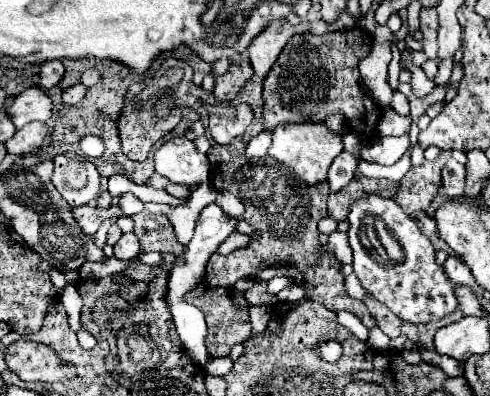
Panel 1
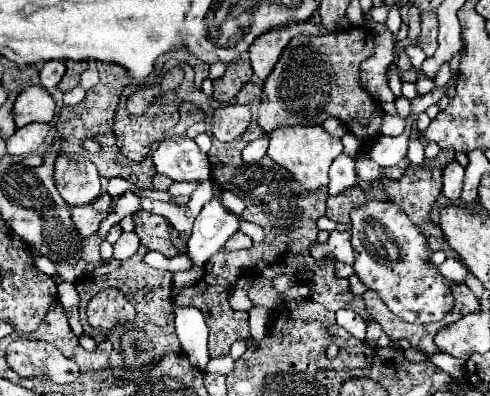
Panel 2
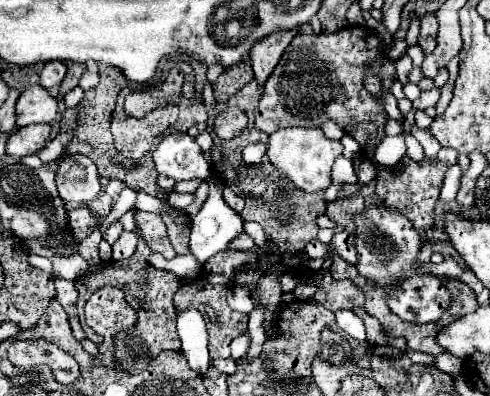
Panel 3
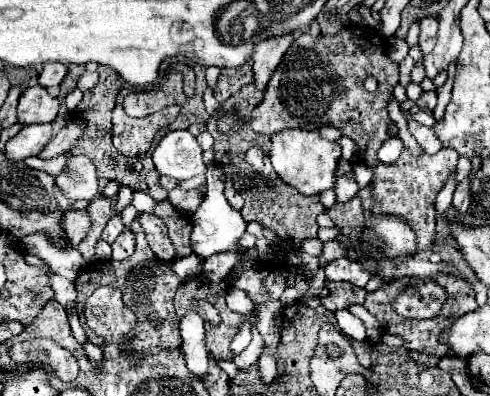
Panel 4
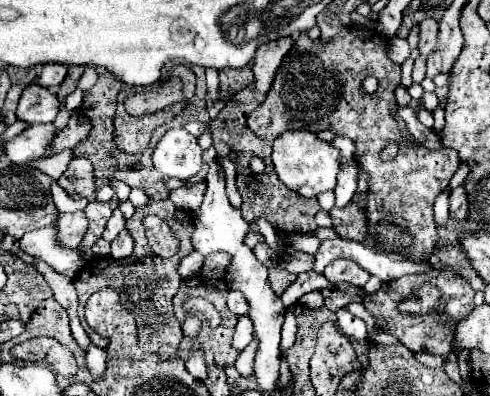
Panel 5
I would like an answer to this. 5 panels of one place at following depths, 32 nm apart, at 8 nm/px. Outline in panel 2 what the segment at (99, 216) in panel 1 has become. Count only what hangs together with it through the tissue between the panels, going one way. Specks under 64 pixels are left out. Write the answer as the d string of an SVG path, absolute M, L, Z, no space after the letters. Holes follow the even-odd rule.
M76 206L76 208L70 208L70 214L72 214L72 220L80 232L82 238L88 238L92 234L96 234L100 222L110 216L114 212L114 208L110 208L108 212L98 212L96 208L92 206Z

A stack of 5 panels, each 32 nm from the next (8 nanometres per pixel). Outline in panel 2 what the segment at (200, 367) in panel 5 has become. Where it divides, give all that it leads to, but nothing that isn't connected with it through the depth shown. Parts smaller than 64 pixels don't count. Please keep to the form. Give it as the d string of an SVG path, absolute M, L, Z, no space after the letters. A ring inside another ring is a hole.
M172 302L176 334L182 342L182 350L188 356L190 364L198 370L206 370L210 360L208 356L208 326L202 324L202 312L194 306L180 306Z

